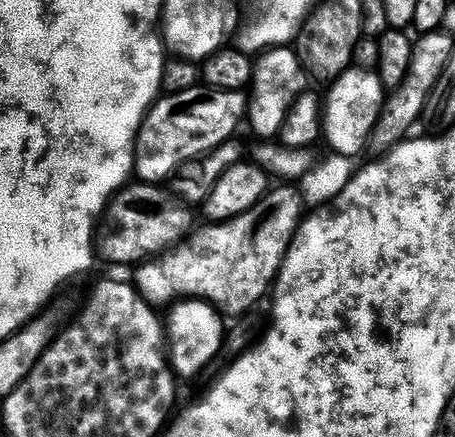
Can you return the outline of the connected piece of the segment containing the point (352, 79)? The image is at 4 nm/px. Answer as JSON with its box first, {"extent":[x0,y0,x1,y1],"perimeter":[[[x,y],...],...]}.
{"extent":[322,69,386,157],"perimeter":[[[349,69],[331,84],[332,92],[322,107],[322,135],[337,156],[355,157],[369,146],[372,130],[386,102],[386,88],[375,71]]]}

